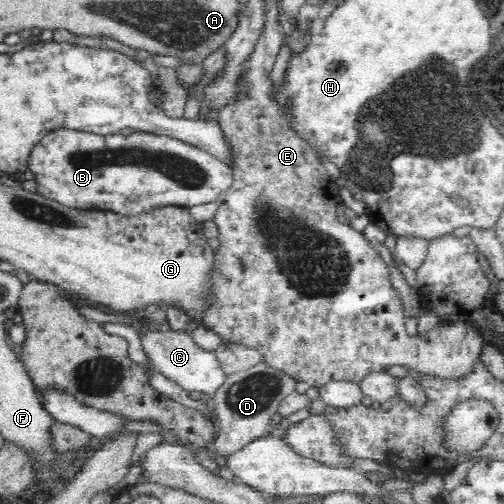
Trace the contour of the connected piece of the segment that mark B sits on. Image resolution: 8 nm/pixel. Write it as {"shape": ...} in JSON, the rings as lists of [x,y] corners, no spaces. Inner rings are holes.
{"shape":[[[56,130],[56,132],[50,132],[48,136],[44,136],[40,142],[32,149],[29,158],[29,170],[30,175],[35,179],[38,185],[38,194],[51,198],[60,204],[72,208],[84,208],[88,211],[93,210],[112,210],[116,214],[140,214],[140,212],[150,212],[154,208],[160,206],[196,206],[198,204],[206,204],[208,202],[214,202],[216,197],[226,192],[234,182],[234,173],[230,164],[226,164],[216,157],[208,154],[206,151],[196,148],[186,141],[172,138],[171,136],[157,135],[154,133],[136,131],[136,134],[132,133],[130,136],[122,136],[122,133],[100,135],[80,130]]]}

